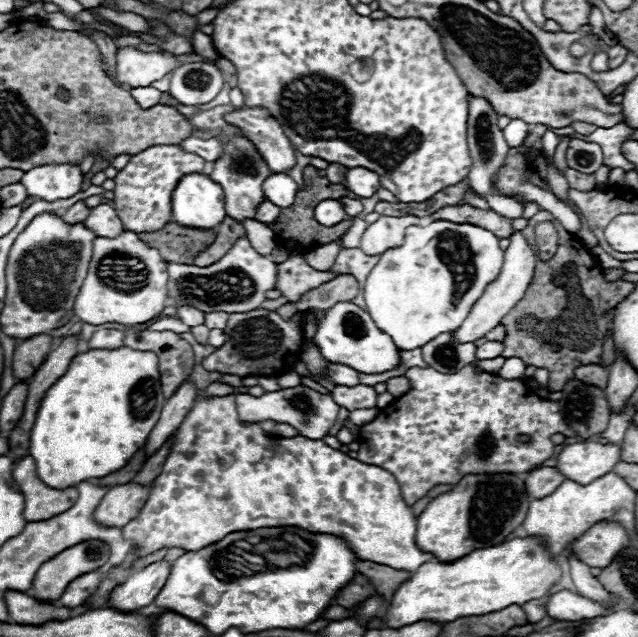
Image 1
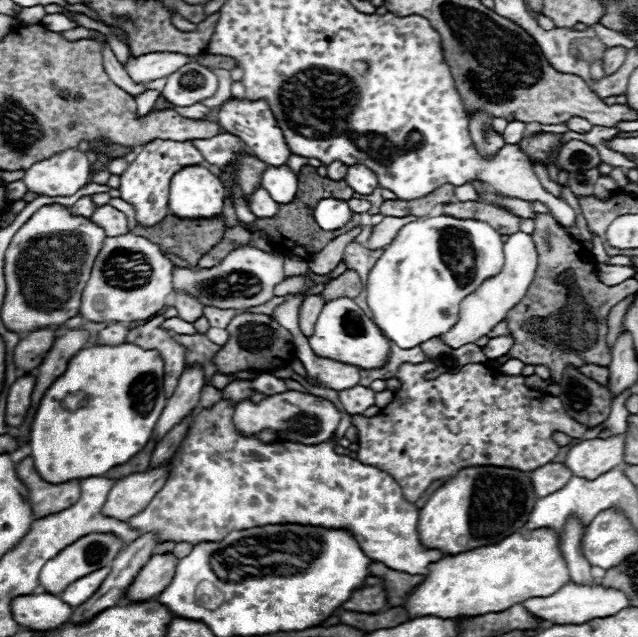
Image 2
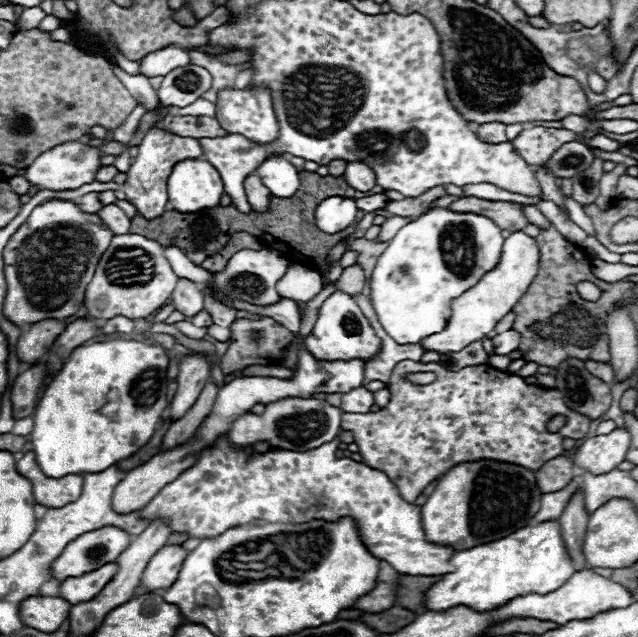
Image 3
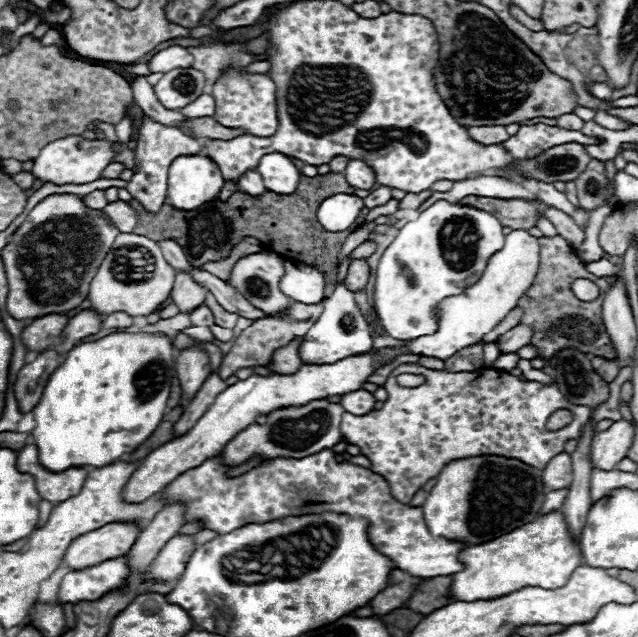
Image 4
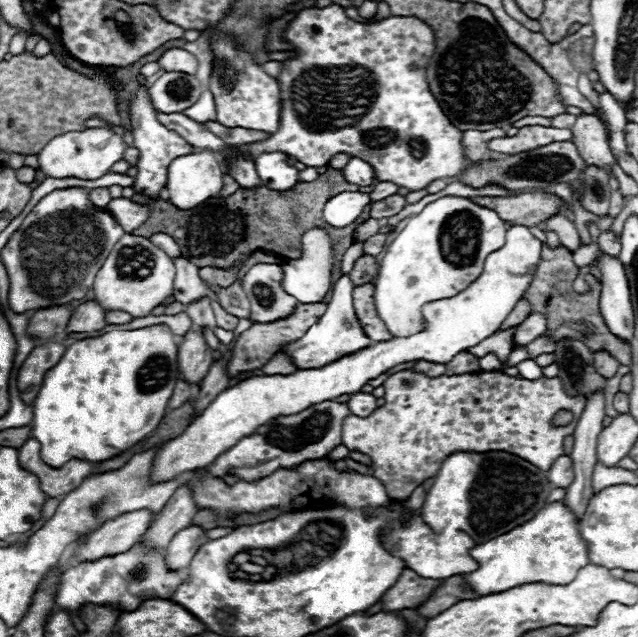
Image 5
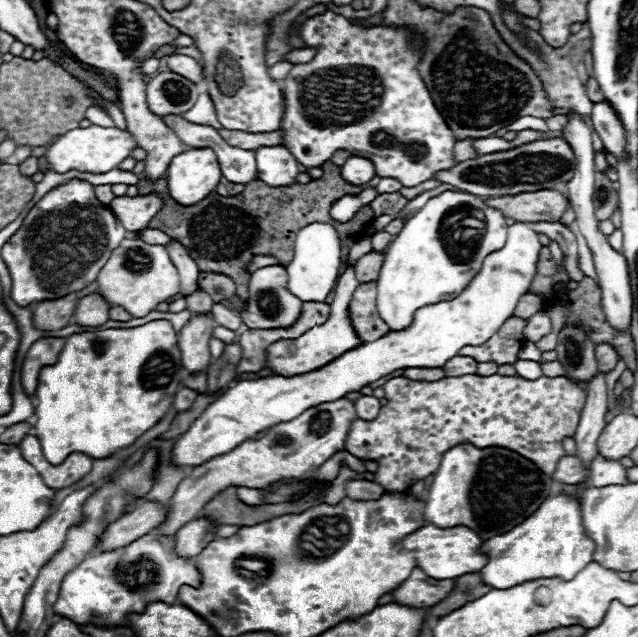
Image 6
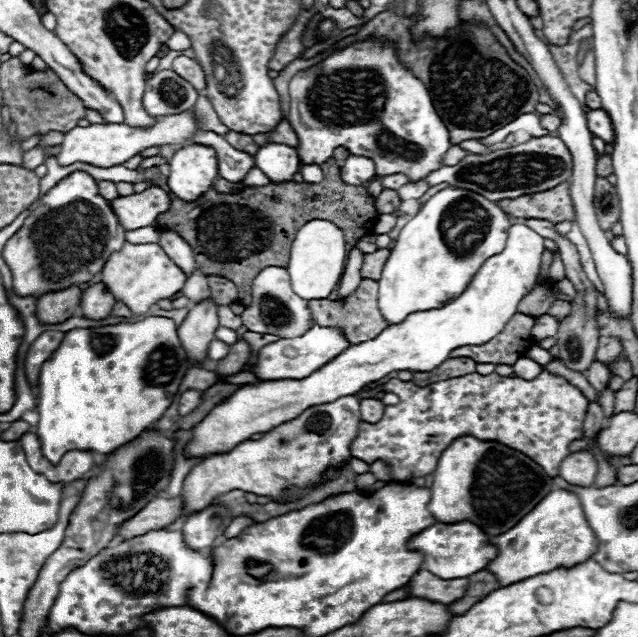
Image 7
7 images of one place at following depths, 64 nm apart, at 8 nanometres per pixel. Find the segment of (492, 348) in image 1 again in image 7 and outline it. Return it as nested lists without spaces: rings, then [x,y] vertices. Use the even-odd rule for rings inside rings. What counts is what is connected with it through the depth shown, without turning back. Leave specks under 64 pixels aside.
[[[542,314],[542,316],[536,316],[536,326],[532,328],[532,336],[536,342],[542,338],[554,338],[558,334],[558,328],[560,328],[560,322],[554,316]]]

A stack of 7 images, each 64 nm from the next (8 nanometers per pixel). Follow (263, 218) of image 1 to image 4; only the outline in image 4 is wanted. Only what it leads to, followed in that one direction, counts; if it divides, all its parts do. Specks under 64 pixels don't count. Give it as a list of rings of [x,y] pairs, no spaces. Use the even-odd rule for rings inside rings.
[[[256,170],[244,172],[244,176],[240,176],[240,180],[238,180],[238,188],[244,190],[244,192],[248,192],[250,196],[258,196],[258,194],[262,194],[266,190],[264,184],[262,184],[260,174]]]

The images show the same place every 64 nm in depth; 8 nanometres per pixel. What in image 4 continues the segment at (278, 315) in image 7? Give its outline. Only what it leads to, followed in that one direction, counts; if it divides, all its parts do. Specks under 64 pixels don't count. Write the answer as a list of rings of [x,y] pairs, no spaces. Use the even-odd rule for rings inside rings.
[[[258,252],[242,258],[228,284],[236,286],[242,296],[246,296],[252,306],[262,310],[266,316],[274,316],[286,310],[292,300],[284,296],[278,288],[284,276],[284,260],[276,252]]]

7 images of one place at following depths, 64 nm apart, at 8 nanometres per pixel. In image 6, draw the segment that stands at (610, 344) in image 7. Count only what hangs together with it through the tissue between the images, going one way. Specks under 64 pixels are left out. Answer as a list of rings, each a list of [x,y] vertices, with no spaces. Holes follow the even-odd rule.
[[[606,342],[598,344],[596,346],[596,362],[598,362],[598,370],[610,372],[616,366],[616,362],[618,362],[618,352]]]

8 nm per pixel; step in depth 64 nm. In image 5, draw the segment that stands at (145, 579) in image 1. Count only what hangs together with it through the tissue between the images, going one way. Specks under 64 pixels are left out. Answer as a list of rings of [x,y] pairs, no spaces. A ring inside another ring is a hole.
[[[188,526],[184,530],[180,530],[168,544],[168,552],[166,552],[166,560],[170,568],[188,568],[190,560],[194,558],[194,554],[200,550],[200,546],[204,546],[208,542],[206,532],[200,526]]]

